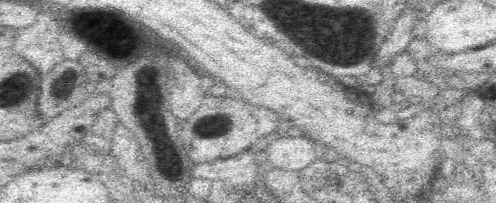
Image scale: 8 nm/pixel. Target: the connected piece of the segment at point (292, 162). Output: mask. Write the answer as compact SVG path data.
M281 138L267 148L269 160L277 168L301 170L315 160L315 150L305 138Z

